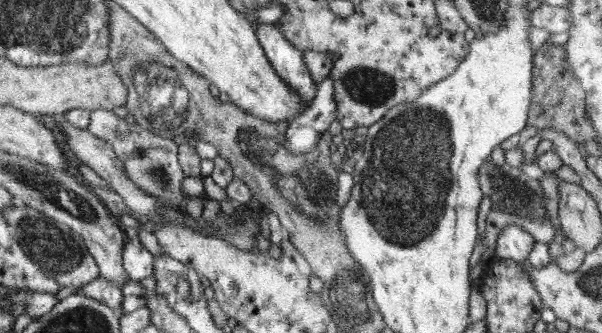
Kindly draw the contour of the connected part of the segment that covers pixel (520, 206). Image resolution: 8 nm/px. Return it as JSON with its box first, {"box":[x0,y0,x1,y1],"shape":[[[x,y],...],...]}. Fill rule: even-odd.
{"box":[478,159,551,223],"shape":[[[487,159],[485,164],[481,164],[478,176],[481,191],[485,197],[489,198],[493,209],[500,209],[512,215],[517,215],[519,218],[528,217],[533,222],[536,220],[542,223],[547,220],[551,222],[549,216],[546,215],[539,182],[528,178],[523,170],[515,168],[513,170],[501,170],[493,165],[491,159]]]}

